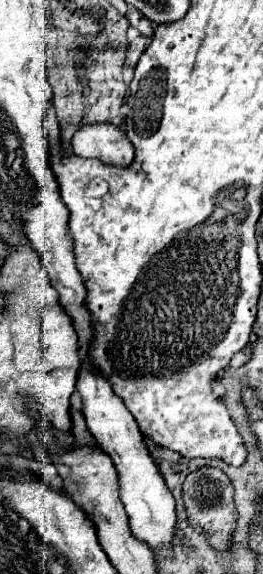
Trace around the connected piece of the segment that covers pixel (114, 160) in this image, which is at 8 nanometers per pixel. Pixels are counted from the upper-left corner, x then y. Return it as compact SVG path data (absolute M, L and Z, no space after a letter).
M92 124L80 128L72 138L72 152L82 158L96 158L116 168L128 168L134 160L134 146L112 124Z

